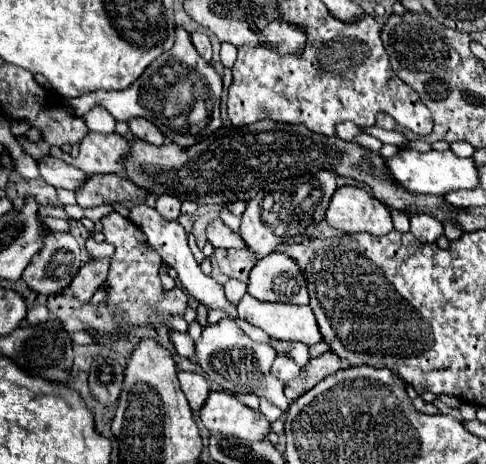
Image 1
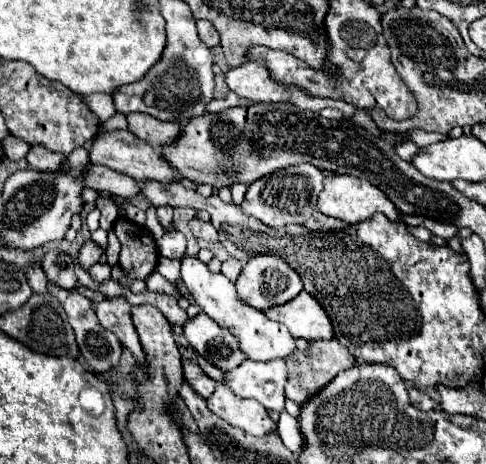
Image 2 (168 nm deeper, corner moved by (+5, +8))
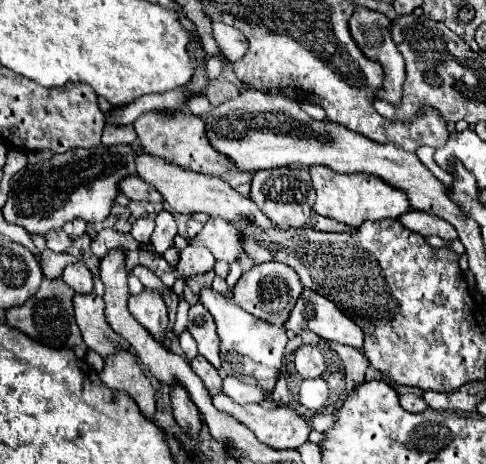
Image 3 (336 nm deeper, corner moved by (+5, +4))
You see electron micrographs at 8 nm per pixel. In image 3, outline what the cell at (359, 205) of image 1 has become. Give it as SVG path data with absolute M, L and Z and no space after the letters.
M314 166L314 168L310 168L310 174L312 174L314 190L316 190L314 212L318 212L320 216L326 216L326 218L344 222L352 228L358 228L366 220L378 222L384 218L400 218L410 208L406 194L388 186L378 176L338 174L338 172L328 170L326 166Z

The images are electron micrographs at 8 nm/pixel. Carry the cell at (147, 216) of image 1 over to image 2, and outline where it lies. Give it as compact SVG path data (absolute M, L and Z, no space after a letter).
M182 256L182 282L186 284L188 292L194 296L202 312L206 312L214 322L218 322L220 326L228 328L234 334L234 338L238 340L238 346L242 348L248 360L268 362L274 358L286 358L290 356L290 352L296 350L294 338L290 336L284 324L272 322L266 318L264 312L254 312L254 308L250 308L248 304L242 304L242 300L238 300L234 284L224 274L212 274L208 266L198 258Z

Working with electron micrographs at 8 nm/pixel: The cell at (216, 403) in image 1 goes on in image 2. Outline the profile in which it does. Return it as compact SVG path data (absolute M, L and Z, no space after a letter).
M224 384L216 386L214 394L208 398L208 408L222 420L254 436L266 436L276 430L276 422L268 416L268 410L260 402L234 396L234 392L230 392Z

